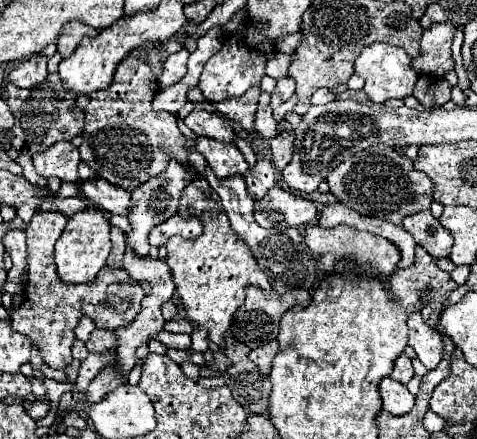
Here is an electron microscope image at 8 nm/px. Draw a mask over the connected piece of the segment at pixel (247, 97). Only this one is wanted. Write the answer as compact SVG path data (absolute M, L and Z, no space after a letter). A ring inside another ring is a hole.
M248 89L248 93L244 93L244 97L236 97L236 99L216 103L216 109L222 115L226 115L228 119L240 123L246 131L254 131L256 107L258 107L260 93L262 93L260 89Z

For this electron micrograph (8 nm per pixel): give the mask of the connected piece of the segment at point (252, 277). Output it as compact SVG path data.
M196 177L192 183L186 185L178 213L200 217L204 233L194 241L172 237L166 243L168 249L166 263L172 271L176 293L182 299L188 319L200 327L206 327L210 341L224 351L226 349L224 335L226 331L230 331L236 309L244 305L246 287L254 285L260 287L262 291L272 291L272 285L268 277L262 273L262 269L256 265L252 251L236 237L234 229L230 227L228 215L220 205L220 199L216 197L216 191L208 185L204 177Z

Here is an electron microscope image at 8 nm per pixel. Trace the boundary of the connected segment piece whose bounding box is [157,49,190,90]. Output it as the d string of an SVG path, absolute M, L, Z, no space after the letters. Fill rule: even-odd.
M180 49L178 53L172 53L166 63L164 63L164 71L157 80L158 88L164 89L164 87L170 87L174 83L178 83L184 73L186 73L186 61L188 61L188 49Z

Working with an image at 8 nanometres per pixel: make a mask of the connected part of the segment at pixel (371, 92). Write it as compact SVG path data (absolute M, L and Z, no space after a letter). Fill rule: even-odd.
M372 43L370 47L364 47L354 63L354 71L366 81L362 91L372 103L384 103L388 99L404 99L412 95L414 83L418 79L416 71L410 69L410 57L400 47L388 43Z

